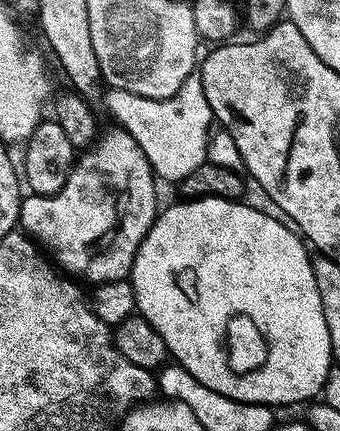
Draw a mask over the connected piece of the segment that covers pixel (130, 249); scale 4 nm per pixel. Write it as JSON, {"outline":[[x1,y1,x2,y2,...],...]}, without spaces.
{"outline":[[112,130,106,135,104,132,97,142,78,158,67,185,60,193,52,197,34,198,34,203,22,202,19,220,24,234,40,244,62,272,78,280,86,279,87,282,93,283,92,285,126,281,132,276,139,249,148,237,149,230,157,222,159,214,159,180,154,175,143,149,139,149,135,137,131,137,126,131]]}

